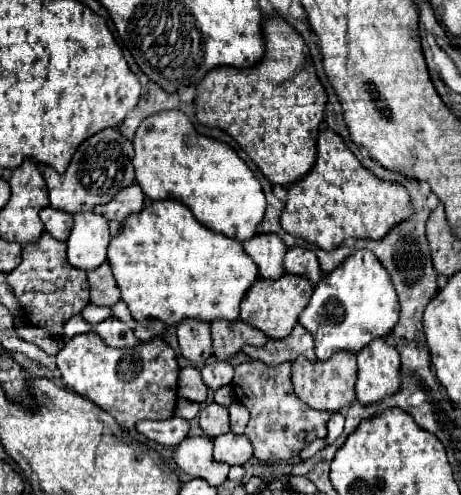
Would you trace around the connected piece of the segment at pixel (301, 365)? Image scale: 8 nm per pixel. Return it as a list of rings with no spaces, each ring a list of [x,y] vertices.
[[[334,353],[328,361],[316,361],[308,363],[304,357],[298,357],[292,363],[292,385],[298,399],[302,399],[306,405],[318,411],[338,413],[342,409],[348,409],[356,401],[356,355],[352,353]]]

